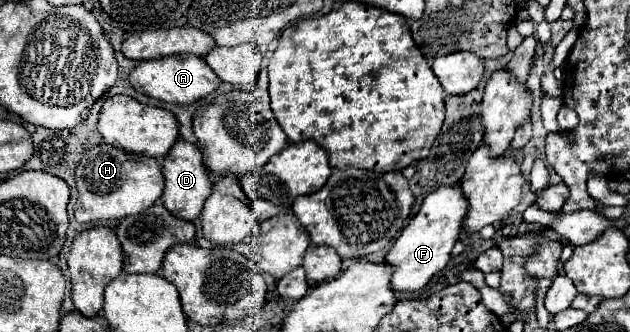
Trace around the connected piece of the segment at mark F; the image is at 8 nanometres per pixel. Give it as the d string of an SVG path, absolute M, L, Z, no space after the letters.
M439 186L423 200L419 214L409 220L401 236L393 242L393 246L385 254L385 264L395 266L391 278L391 288L395 292L421 290L437 272L441 272L447 266L451 250L461 232L465 210L467 200L459 186Z

